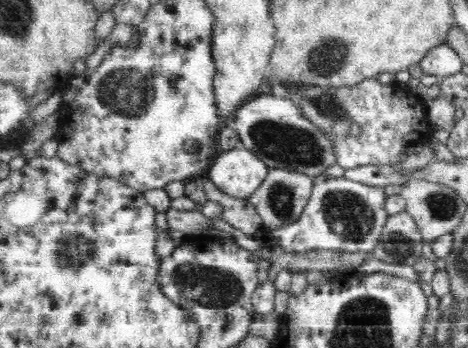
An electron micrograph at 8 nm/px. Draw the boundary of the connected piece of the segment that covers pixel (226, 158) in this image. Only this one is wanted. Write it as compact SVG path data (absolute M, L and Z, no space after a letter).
M240 146L219 152L205 178L227 195L249 199L262 185L267 172L265 162Z

